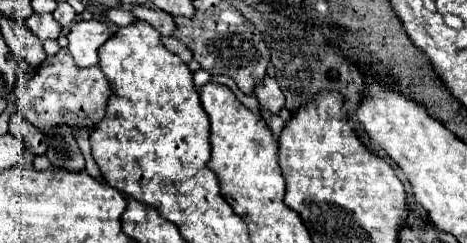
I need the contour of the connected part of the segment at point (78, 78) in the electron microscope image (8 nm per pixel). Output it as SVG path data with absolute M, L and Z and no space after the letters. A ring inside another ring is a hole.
M61 48L55 56L47 56L39 66L37 74L25 82L25 92L19 96L19 112L37 126L43 134L53 134L57 126L69 124L73 136L79 134L81 128L95 130L105 116L105 106L111 96L111 86L107 76L99 70L99 66L81 68L73 62L73 56L67 48Z

